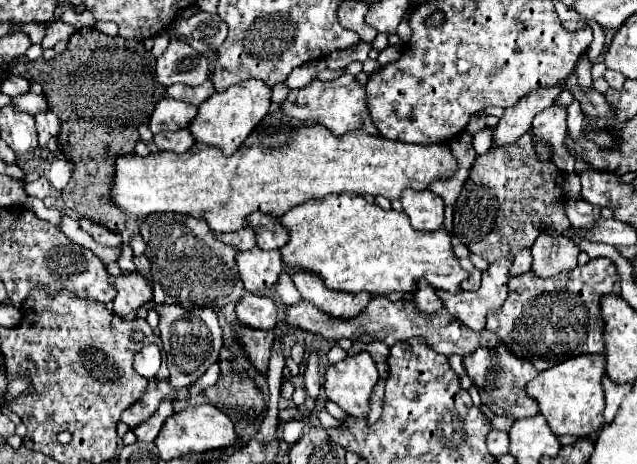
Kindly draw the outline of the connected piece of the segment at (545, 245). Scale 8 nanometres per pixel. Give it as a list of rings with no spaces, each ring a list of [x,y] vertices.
[[[541,233],[535,239],[531,253],[533,253],[531,271],[547,279],[547,277],[559,275],[561,271],[575,269],[579,247],[567,237],[555,237],[555,235]]]

